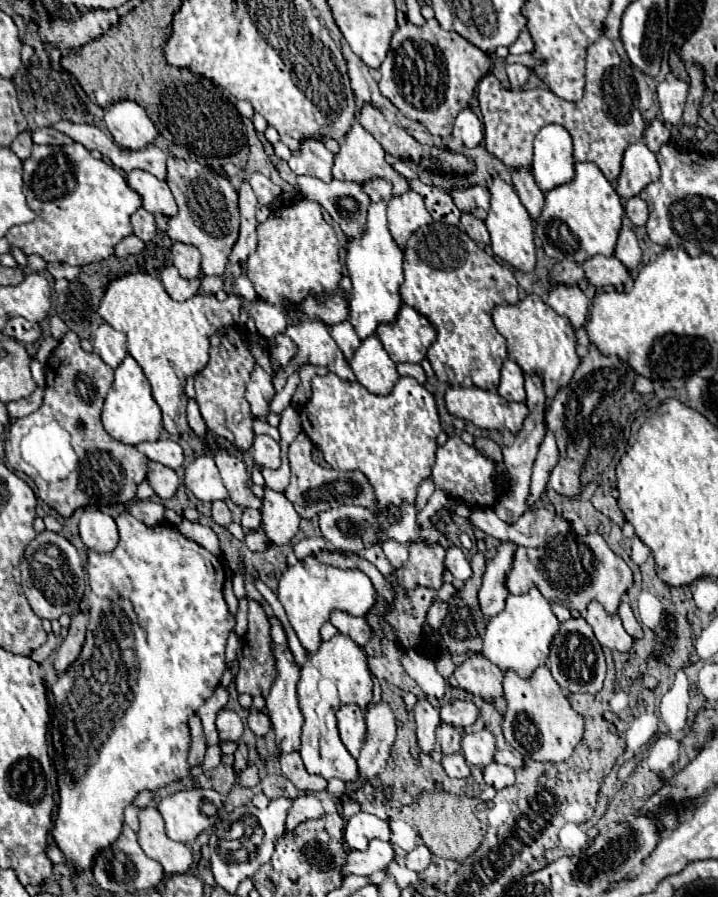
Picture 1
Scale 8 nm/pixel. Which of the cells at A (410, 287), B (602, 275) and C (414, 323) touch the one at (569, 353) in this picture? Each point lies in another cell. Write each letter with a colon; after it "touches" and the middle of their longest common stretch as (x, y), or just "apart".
A: touches (496, 327)
B: apart
C: apart

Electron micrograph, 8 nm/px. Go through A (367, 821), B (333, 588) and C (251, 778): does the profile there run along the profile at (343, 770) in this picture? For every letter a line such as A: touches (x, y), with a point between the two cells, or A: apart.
A: apart
B: touches (317, 650)
C: apart

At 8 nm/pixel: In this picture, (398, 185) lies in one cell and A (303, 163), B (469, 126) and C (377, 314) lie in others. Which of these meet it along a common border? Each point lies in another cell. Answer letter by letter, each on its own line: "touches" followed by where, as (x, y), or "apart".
A: touches (331, 167)
B: apart
C: touches (384, 180)

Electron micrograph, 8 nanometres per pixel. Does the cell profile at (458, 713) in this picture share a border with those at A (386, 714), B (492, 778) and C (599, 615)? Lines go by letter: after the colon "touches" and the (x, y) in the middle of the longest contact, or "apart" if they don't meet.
A: apart
B: apart
C: apart

